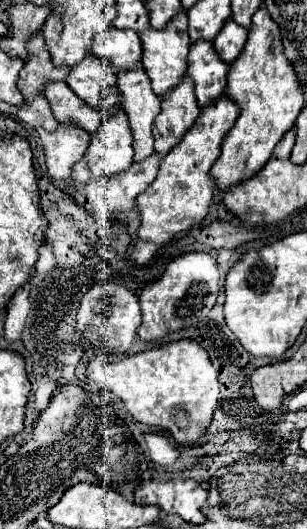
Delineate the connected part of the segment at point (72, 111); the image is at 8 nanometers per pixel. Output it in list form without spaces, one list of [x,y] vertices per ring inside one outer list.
[[[46,82],[44,96],[48,98],[58,122],[74,122],[90,134],[94,134],[94,130],[102,124],[100,110],[90,108],[84,100],[80,100],[66,82]]]

